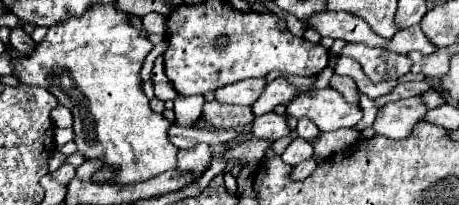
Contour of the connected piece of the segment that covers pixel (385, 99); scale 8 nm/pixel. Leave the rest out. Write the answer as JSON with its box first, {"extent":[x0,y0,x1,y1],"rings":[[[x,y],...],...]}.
{"extent":[374,81,430,107],"rings":[[[412,81],[412,83],[398,83],[387,95],[374,99],[374,103],[378,107],[384,106],[386,103],[398,101],[398,99],[408,99],[412,95],[424,93],[426,89],[430,89],[430,85],[426,81]]]}

